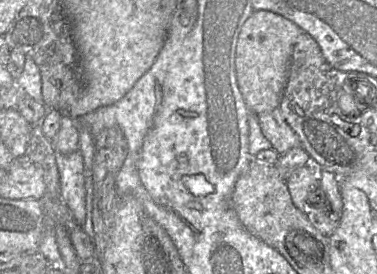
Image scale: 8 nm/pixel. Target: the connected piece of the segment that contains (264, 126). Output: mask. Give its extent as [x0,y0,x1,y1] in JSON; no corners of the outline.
[257,108,301,154]

